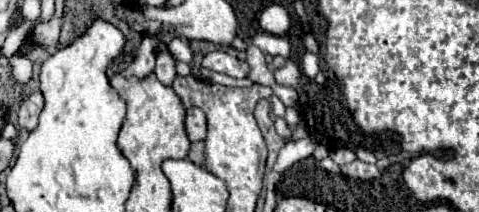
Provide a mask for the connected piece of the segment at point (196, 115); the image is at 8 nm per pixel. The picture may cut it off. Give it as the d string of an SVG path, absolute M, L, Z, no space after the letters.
M189 108L187 110L187 118L185 118L185 130L191 142L197 140L205 140L205 132L207 132L207 118L203 114L201 108Z

